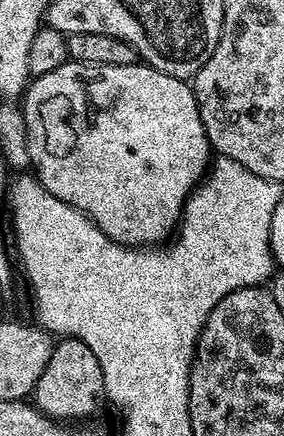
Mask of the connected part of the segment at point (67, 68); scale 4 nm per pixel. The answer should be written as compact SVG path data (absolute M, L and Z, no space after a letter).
M69 59L58 71L50 71L50 75L35 78L26 90L26 131L30 135L31 168L37 181L54 195L54 199L62 199L62 203L70 203L78 211L82 211L102 232L119 245L133 247L156 247L167 242L179 226L180 216L184 213L184 204L193 189L205 180L214 157L212 144L208 141L206 131L202 127L202 119L198 115L196 96L192 94L191 84L187 80L166 75L154 67L137 63L118 67L117 65L87 65L81 61Z

